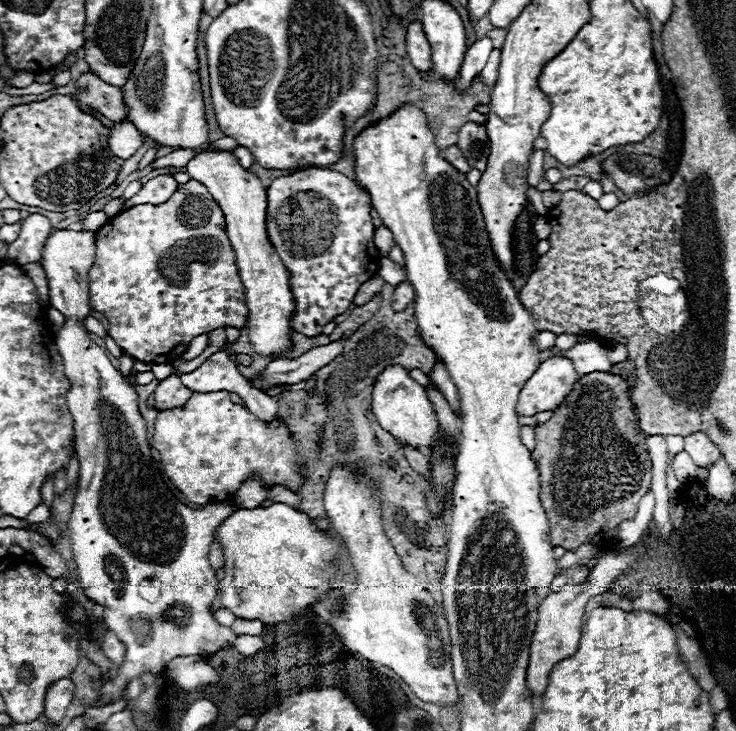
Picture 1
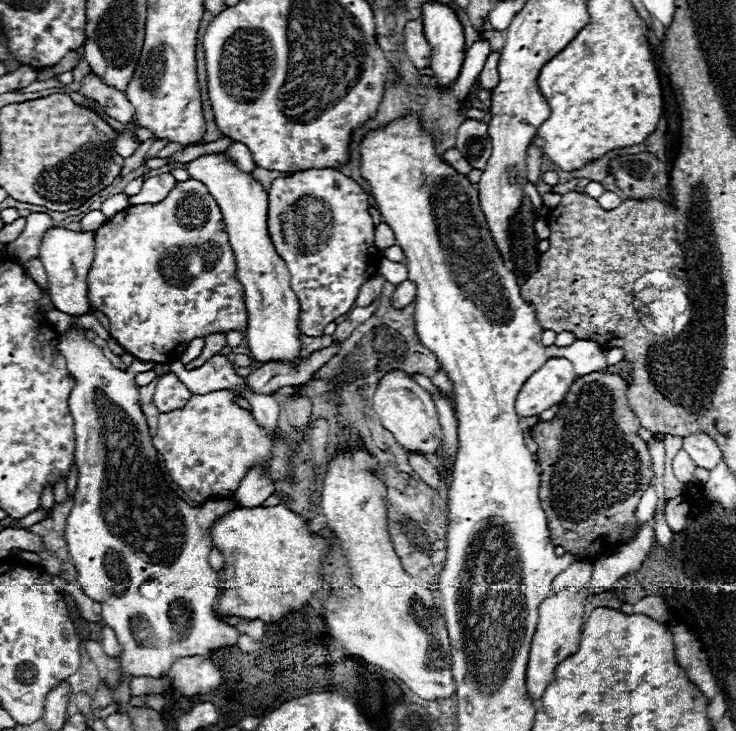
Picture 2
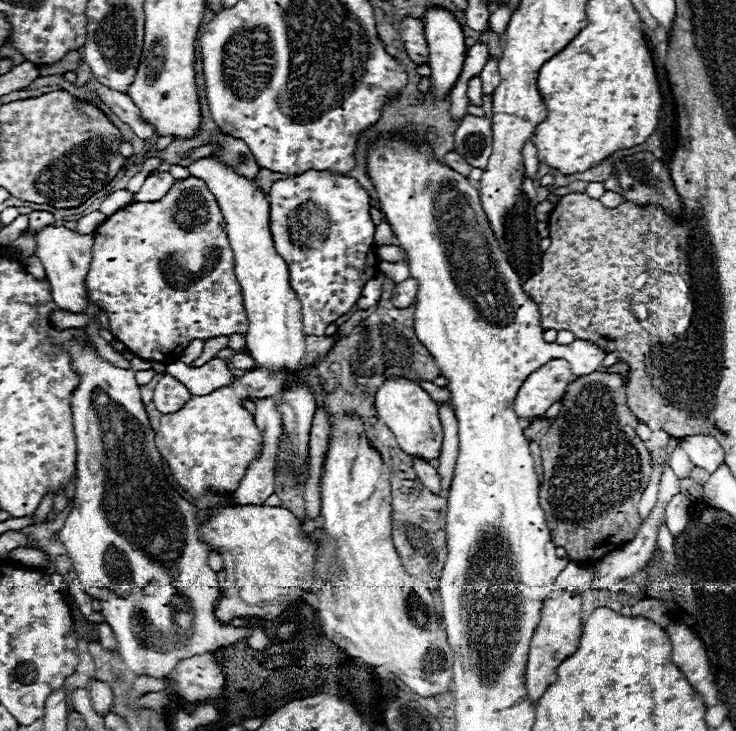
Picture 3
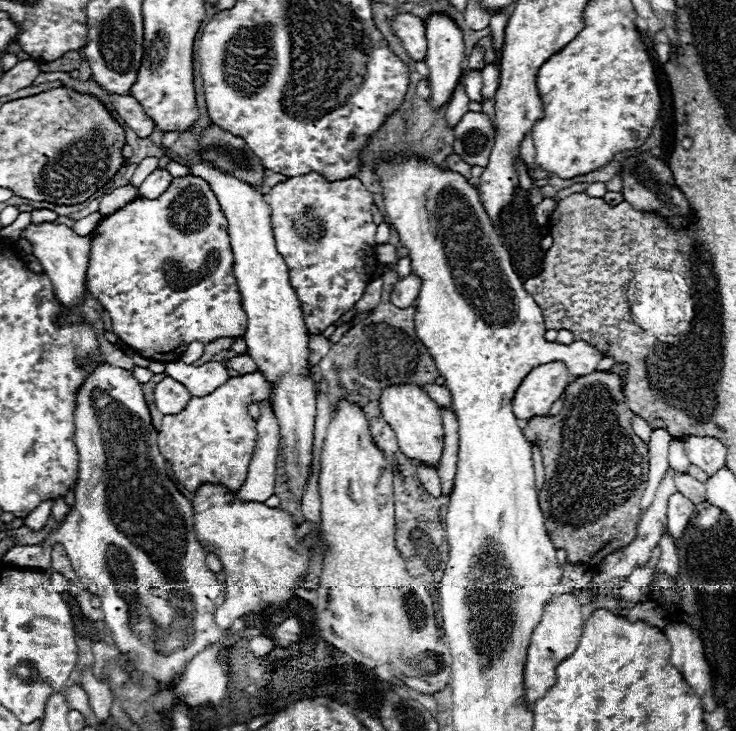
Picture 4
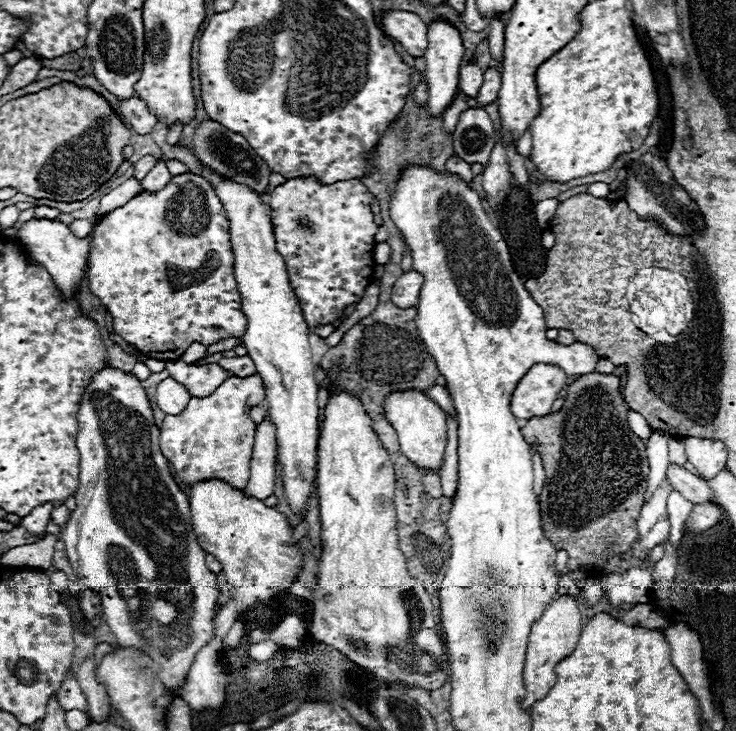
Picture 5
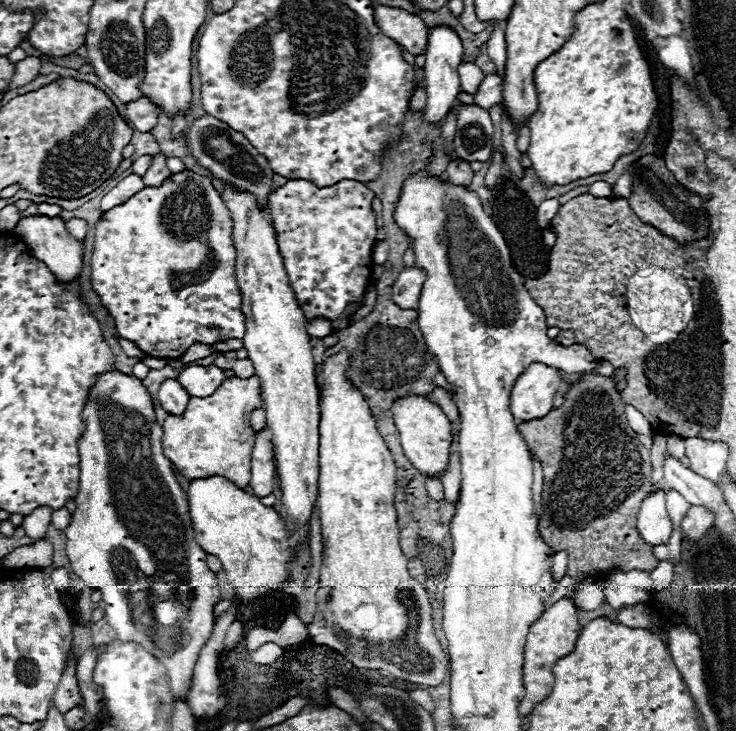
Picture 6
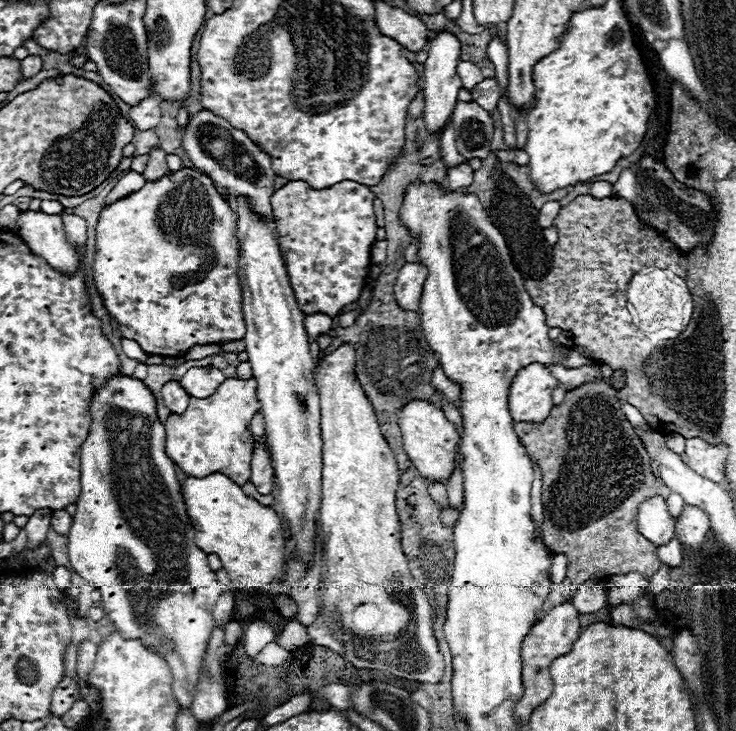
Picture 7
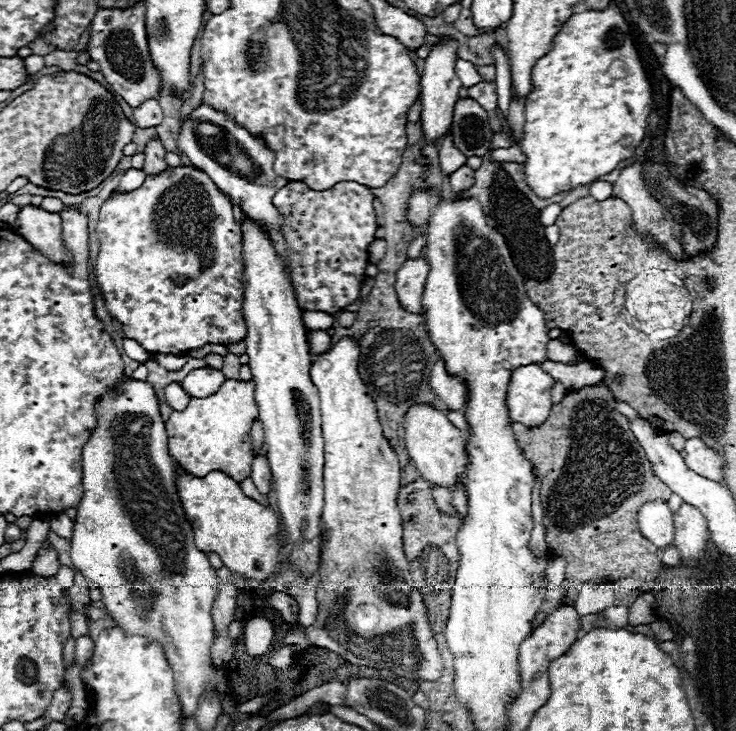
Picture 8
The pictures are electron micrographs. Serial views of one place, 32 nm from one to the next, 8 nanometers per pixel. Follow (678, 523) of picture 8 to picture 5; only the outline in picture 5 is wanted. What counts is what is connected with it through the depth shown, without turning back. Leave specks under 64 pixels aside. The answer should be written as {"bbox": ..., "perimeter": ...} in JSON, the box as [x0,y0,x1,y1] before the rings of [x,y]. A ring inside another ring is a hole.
{"bbox":[686,504,720,532],"perimeter":[[[696,504],[690,518],[686,520],[686,530],[692,530],[692,532],[702,532],[702,530],[708,530],[712,526],[718,524],[718,518],[720,518],[720,510],[716,506],[708,506],[708,504]]]}

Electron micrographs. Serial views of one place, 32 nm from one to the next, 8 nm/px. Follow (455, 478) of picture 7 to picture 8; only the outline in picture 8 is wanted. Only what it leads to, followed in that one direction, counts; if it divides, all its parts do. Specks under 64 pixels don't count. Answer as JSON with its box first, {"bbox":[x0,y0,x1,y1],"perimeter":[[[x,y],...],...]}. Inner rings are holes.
{"bbox":[450,484,466,514],"perimeter":[[[458,484],[458,486],[454,486],[452,488],[452,492],[450,492],[450,496],[452,496],[452,506],[460,512],[460,514],[466,514],[466,492],[464,492],[464,486],[462,484]]]}

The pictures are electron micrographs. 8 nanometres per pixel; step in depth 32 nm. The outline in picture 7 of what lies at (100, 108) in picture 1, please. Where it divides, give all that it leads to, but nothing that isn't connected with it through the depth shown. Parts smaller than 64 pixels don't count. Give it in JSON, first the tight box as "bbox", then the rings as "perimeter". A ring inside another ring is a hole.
{"bbox":[128,98,162,130],"perimeter":[[[146,98],[146,100],[138,102],[136,106],[130,106],[128,120],[138,130],[150,130],[150,128],[156,128],[158,126],[160,114],[162,112],[160,112],[158,100],[156,98]]]}

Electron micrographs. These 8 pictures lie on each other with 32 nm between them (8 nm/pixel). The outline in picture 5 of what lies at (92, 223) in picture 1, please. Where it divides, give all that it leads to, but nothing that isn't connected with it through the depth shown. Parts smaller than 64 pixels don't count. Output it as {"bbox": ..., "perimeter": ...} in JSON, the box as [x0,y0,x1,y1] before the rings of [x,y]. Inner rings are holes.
{"bbox":[70,220,92,238],"perimeter":[[[74,220],[74,222],[70,224],[70,230],[72,230],[76,236],[84,238],[84,236],[88,236],[90,230],[92,230],[92,220]]]}

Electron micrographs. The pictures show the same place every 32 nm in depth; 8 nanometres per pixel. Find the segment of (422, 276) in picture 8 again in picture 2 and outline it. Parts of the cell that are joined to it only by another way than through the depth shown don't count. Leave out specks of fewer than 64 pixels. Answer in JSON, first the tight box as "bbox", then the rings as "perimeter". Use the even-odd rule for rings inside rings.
{"bbox":[392,280,416,310],"perimeter":[[[406,280],[406,282],[402,282],[402,284],[396,286],[394,296],[392,296],[392,306],[394,306],[396,310],[402,310],[402,308],[406,308],[410,302],[414,302],[414,296],[416,296],[416,286],[414,286],[412,280]]]}

